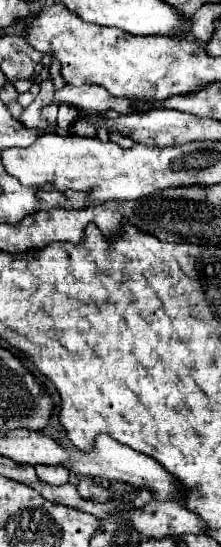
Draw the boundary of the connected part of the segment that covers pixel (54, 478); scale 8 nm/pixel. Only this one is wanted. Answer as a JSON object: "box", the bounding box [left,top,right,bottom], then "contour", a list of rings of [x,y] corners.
{"box":[36,466,70,484],"contour":[[[36,466],[36,474],[46,484],[66,484],[70,472],[64,466]]]}

